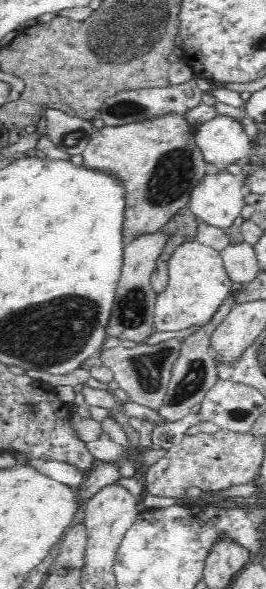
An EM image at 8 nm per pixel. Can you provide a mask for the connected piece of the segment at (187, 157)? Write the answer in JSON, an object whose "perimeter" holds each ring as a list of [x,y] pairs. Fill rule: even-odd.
{"perimeter":[[[165,114],[161,117],[144,122],[95,129],[84,152],[80,154],[80,165],[83,168],[112,176],[124,189],[122,214],[124,244],[137,236],[151,235],[160,231],[181,208],[186,207],[191,196],[191,189],[195,188],[208,173],[207,164],[203,162],[200,150],[195,146],[192,138],[196,128],[187,124],[183,115]]]}

